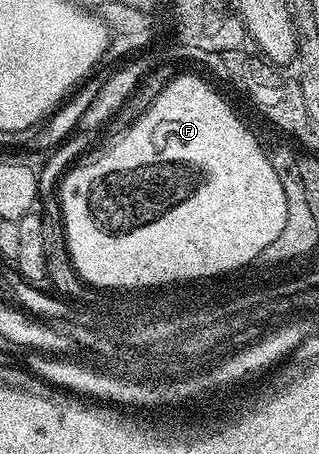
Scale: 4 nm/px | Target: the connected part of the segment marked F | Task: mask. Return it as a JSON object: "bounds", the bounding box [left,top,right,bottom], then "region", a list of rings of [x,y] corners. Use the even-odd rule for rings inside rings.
{"bounds":[58,75,285,290],"region":[[[175,75],[161,90],[161,94],[157,94],[157,98],[148,106],[146,112],[116,140],[119,141],[109,145],[100,156],[93,157],[88,164],[79,162],[69,167],[58,185],[59,204],[63,213],[62,235],[66,237],[71,264],[84,285],[92,284],[95,288],[111,290],[116,285],[155,284],[155,280],[172,280],[174,276],[199,276],[199,272],[232,269],[233,266],[251,260],[256,252],[269,246],[269,242],[273,242],[273,238],[277,238],[277,234],[285,230],[285,190],[281,186],[277,170],[273,170],[270,164],[268,153],[259,145],[258,138],[243,125],[242,118],[223,101],[222,94],[214,92],[201,77]]]}

